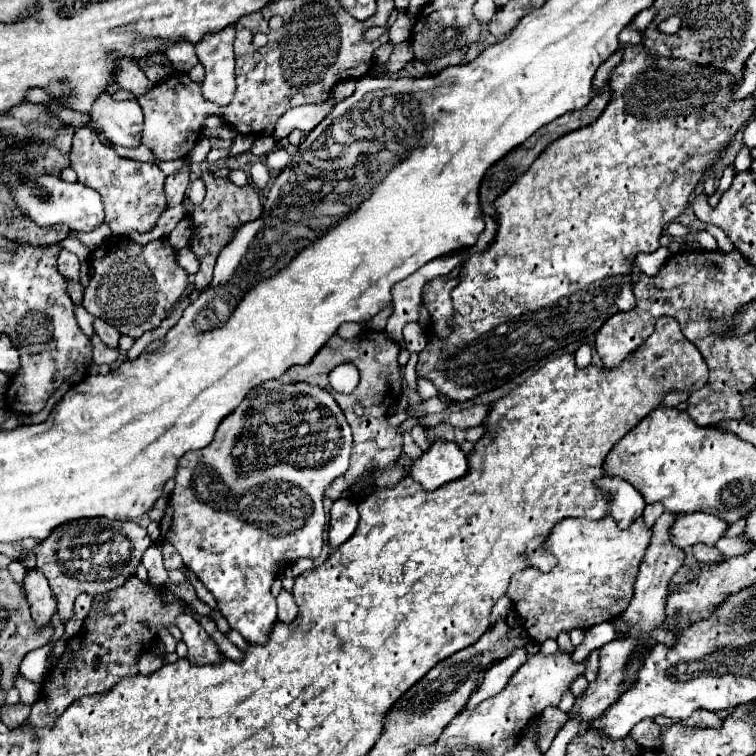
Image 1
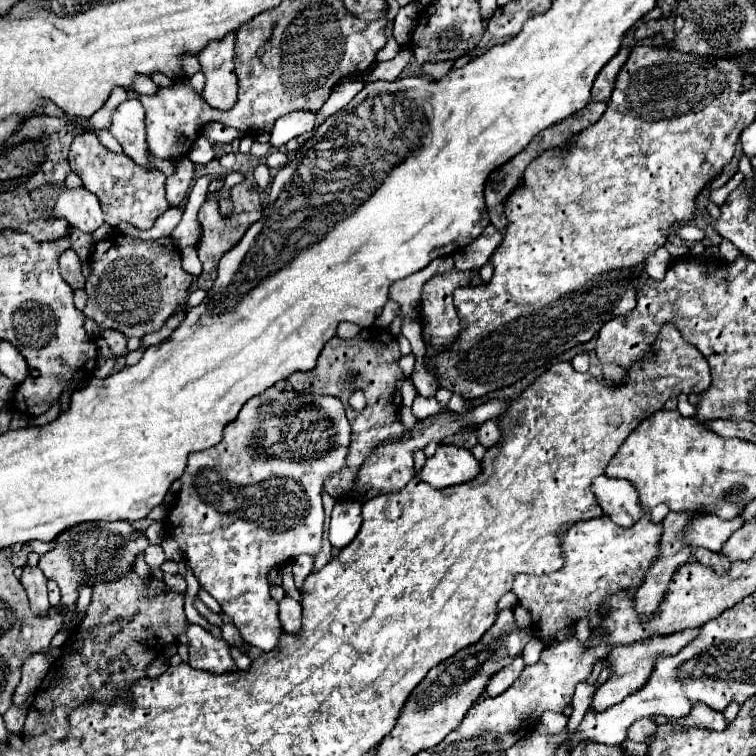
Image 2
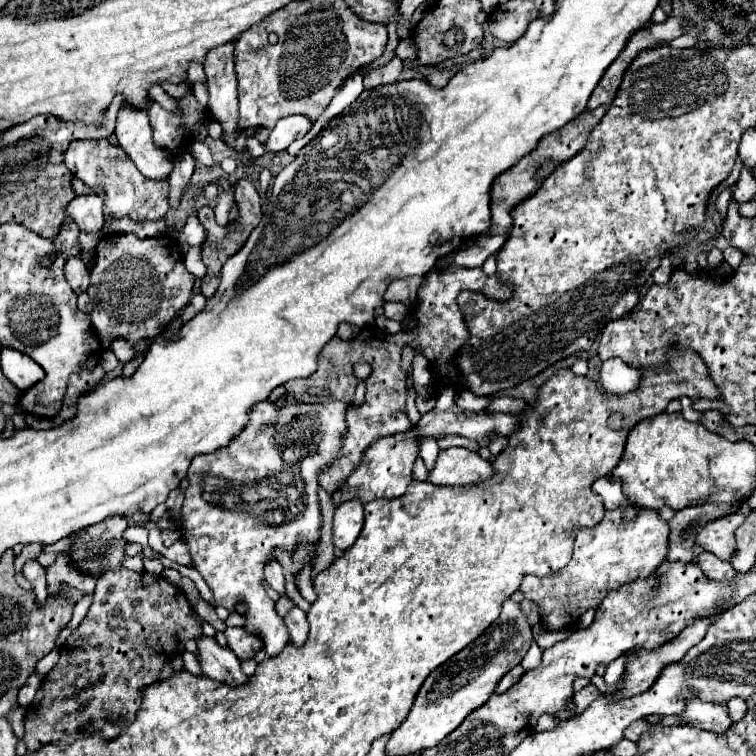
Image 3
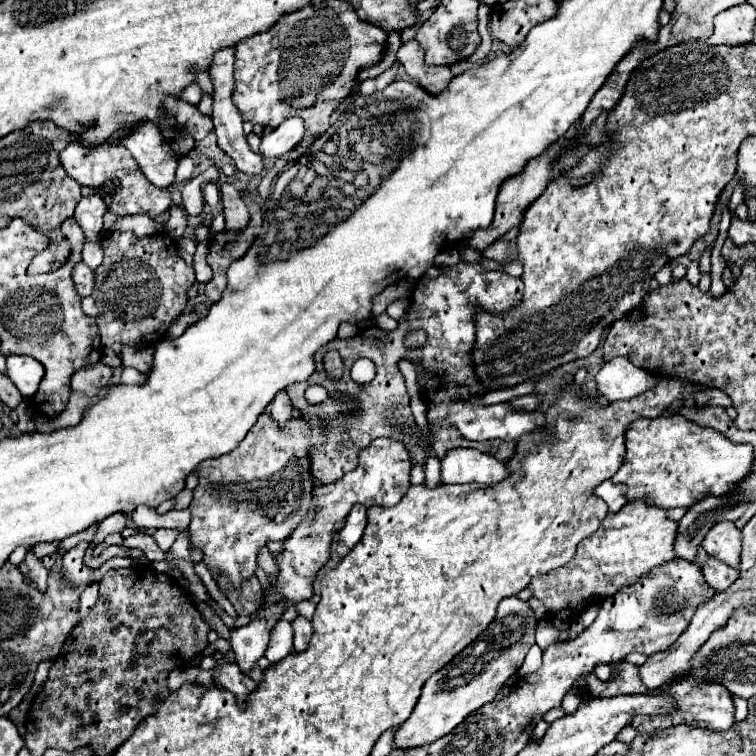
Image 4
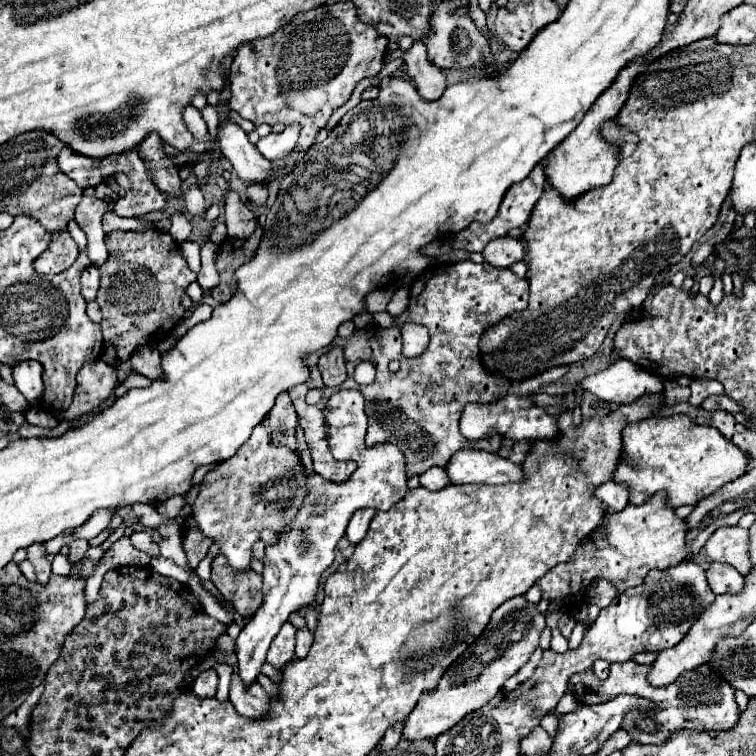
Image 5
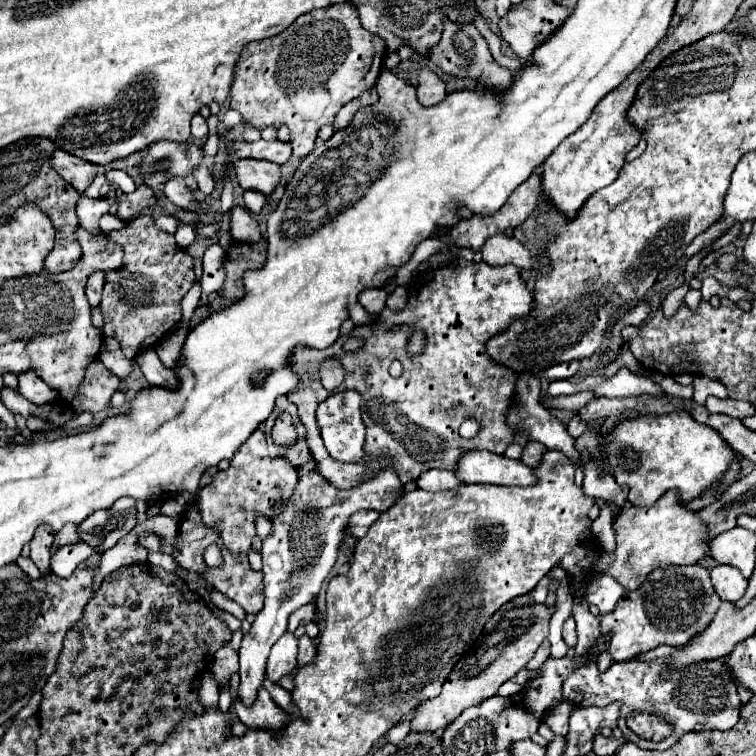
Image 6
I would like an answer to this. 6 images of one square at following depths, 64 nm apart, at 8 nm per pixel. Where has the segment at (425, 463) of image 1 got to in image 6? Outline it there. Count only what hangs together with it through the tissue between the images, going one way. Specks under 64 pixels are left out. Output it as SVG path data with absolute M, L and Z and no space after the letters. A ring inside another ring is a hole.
M474 450L464 452L454 470L456 478L462 484L534 484L534 472L530 466L524 466L520 460L510 460L494 452Z

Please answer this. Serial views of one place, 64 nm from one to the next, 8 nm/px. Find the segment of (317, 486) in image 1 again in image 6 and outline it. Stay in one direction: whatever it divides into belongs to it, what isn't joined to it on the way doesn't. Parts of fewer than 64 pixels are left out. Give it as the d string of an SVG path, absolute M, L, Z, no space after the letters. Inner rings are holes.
M258 428L236 450L228 470L216 472L212 482L200 490L196 504L200 508L204 526L220 534L224 546L232 556L240 556L248 554L252 540L256 536L254 520L258 516L266 516L268 520L272 520L276 514L280 514L276 512L276 508L280 508L280 504L288 504L298 480L300 476L288 458L268 456L266 434ZM284 632L282 638L272 646L270 658L268 658L268 678L276 684L280 676L292 674L296 668L296 654L298 654L298 644L296 636L292 632Z

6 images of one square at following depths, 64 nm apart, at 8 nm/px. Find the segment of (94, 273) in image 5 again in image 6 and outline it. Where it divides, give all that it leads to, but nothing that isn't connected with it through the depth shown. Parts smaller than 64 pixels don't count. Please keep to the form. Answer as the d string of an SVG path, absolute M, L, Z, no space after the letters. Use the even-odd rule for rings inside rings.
M94 272L88 276L86 282L86 298L90 302L90 306L98 306L100 304L100 292L104 286L104 272Z

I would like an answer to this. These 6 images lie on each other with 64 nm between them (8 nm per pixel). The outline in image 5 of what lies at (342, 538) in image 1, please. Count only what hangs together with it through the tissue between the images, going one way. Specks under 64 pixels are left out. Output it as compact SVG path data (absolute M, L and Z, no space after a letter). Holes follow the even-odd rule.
M360 508L360 510L354 512L354 516L348 522L346 534L344 534L350 544L358 544L366 536L366 530L368 530L368 524L370 524L372 516L374 516L372 508Z

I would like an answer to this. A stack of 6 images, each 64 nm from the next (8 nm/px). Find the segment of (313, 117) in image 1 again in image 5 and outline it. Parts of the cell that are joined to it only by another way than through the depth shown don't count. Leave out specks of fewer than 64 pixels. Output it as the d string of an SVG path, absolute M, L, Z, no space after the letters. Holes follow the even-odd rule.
M288 124L282 132L272 132L264 138L258 140L258 152L268 158L268 160L280 160L288 152L294 150L296 142L300 136L300 126L298 124Z

